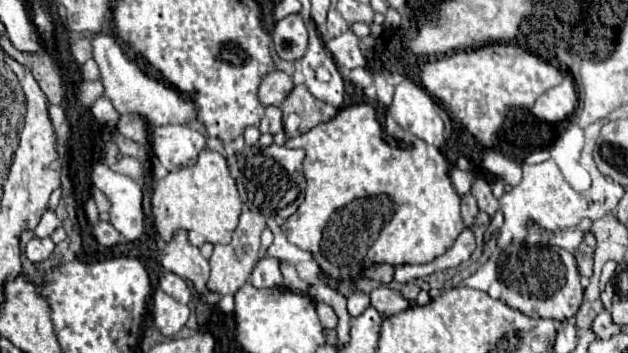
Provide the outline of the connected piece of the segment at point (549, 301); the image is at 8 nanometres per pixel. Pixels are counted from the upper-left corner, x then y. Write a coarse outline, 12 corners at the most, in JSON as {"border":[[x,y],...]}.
{"border":[[524,242],[500,256],[502,300],[562,322],[584,302],[576,258]]}

